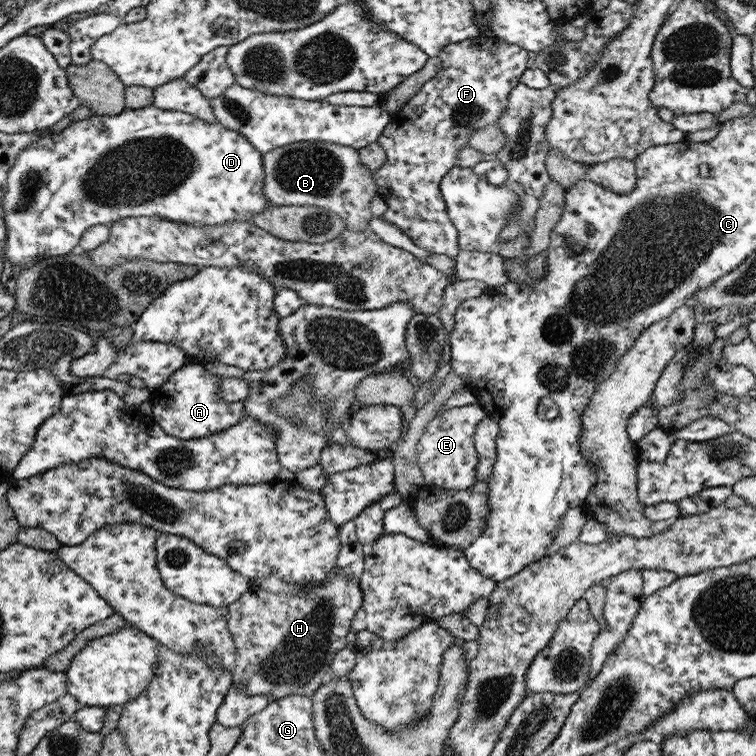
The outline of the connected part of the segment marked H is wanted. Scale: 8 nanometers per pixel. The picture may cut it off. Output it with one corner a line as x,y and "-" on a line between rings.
348,569
334,571
320,584
297,584
297,592
293,592
293,594
289,594
288,592
270,592
265,588
260,588
256,583
252,583
251,587
236,602
227,606
229,610
227,630
232,633
237,650
235,669
233,670
232,677
241,684
241,689
247,695
263,694
270,697
271,700
284,698
289,694
301,694
302,696
311,697
320,685
332,679
332,674
328,669
336,652
346,646
346,634
351,629
352,619
356,611
360,608
361,602
362,591
359,587
359,581
356,582
353,579
351,571

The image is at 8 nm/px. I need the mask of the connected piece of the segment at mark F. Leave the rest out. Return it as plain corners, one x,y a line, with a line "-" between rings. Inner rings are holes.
481,34
462,42
446,45
439,52
442,68
425,82
408,102
390,117
377,143
385,150
386,162
373,171
377,194
386,202
388,209
383,216
390,224
404,231
416,246
434,254
447,254
455,259
461,251
458,231
446,210
440,192
442,177
456,166
457,154
468,146
471,136
491,124
496,124
507,105
509,94
520,83
522,73
528,68
528,51
517,44
510,44
496,36

